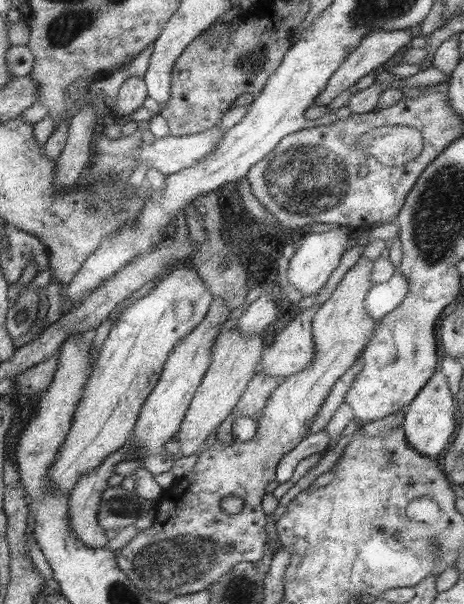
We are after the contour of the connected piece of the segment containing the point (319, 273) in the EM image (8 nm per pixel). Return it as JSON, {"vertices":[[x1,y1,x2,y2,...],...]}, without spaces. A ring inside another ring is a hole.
{"vertices":[[337,225,325,232,305,233,302,236,302,244,289,259,288,282,302,294,312,296,316,294,332,274,332,271,339,265,342,253,346,250,345,244,351,238,351,228]]}

